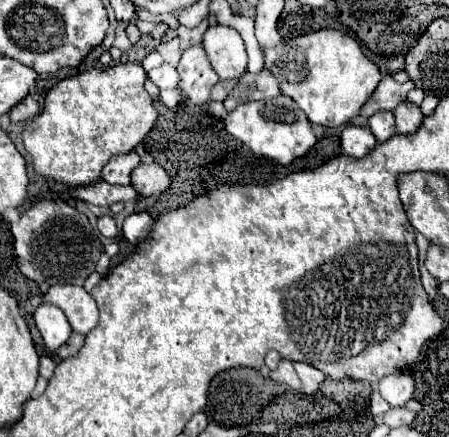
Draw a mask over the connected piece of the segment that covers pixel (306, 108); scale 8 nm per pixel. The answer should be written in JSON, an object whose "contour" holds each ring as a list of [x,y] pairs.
{"contour":[[[317,30],[313,34],[281,40],[265,52],[265,68],[279,80],[281,92],[297,102],[311,124],[327,128],[345,126],[369,100],[381,80],[379,68],[363,54],[357,40],[339,30]]]}

